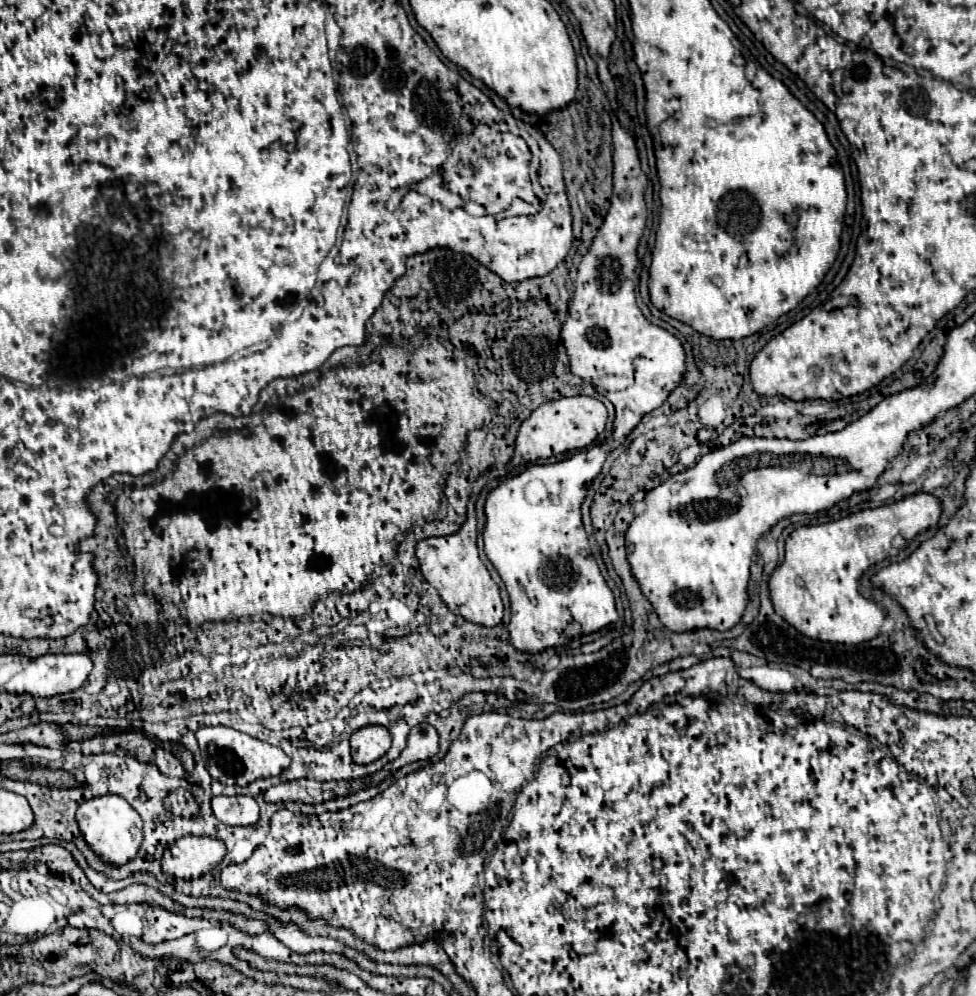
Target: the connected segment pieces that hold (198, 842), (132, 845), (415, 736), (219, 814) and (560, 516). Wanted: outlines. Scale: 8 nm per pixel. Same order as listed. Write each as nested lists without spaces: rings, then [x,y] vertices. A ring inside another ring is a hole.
[[[181,837],[161,859],[161,869],[173,879],[207,875],[225,857],[223,841],[211,837]]]
[[[119,795],[95,797],[91,801],[85,801],[77,809],[77,823],[79,823],[79,831],[81,831],[83,839],[87,841],[89,849],[101,861],[105,861],[105,863],[109,863],[113,867],[121,867],[121,865],[129,863],[131,859],[135,859],[135,855],[139,853],[139,847],[143,843],[143,823],[141,823],[141,817]]]
[[[419,723],[419,725],[415,725],[415,729],[411,729],[411,733],[407,737],[407,747],[403,749],[403,753],[385,769],[393,773],[393,771],[397,771],[403,765],[409,765],[413,761],[431,759],[437,751],[439,751],[437,729],[429,723]]]
[[[233,795],[233,797],[215,797],[211,801],[215,817],[231,827],[249,827],[259,821],[259,805],[253,797]]]
[[[587,449],[573,457],[549,465],[535,465],[521,475],[505,479],[493,489],[485,505],[485,555],[503,579],[511,599],[511,643],[521,653],[541,653],[549,647],[565,645],[577,635],[587,635],[617,621],[617,609],[611,589],[607,587],[589,547],[581,521],[581,505],[587,497],[587,485],[601,473],[605,463],[603,449]]]

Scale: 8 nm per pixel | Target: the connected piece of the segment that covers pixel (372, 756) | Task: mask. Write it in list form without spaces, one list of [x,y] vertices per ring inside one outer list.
[[[367,725],[367,729],[359,729],[351,735],[351,757],[359,765],[377,761],[389,747],[391,735],[387,729],[379,729],[379,725]]]

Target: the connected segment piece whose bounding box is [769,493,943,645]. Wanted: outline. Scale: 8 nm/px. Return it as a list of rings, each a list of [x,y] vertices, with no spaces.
[[[915,493],[897,503],[865,509],[833,523],[795,529],[785,541],[785,561],[773,571],[769,581],[775,613],[811,639],[847,645],[875,639],[887,611],[875,601],[861,597],[859,581],[863,573],[899,553],[895,547],[897,537],[911,541],[919,533],[933,529],[941,511],[941,501],[935,495]]]

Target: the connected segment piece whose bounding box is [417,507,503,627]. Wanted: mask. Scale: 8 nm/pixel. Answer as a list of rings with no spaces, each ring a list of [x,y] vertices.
[[[471,507],[469,519],[455,535],[429,537],[419,541],[417,559],[421,563],[421,573],[425,581],[437,589],[441,601],[455,615],[461,615],[463,619],[477,625],[495,627],[503,619],[503,603],[499,597],[499,587],[491,579],[483,561],[479,559],[475,539],[477,539],[477,517],[475,517],[475,509]]]

